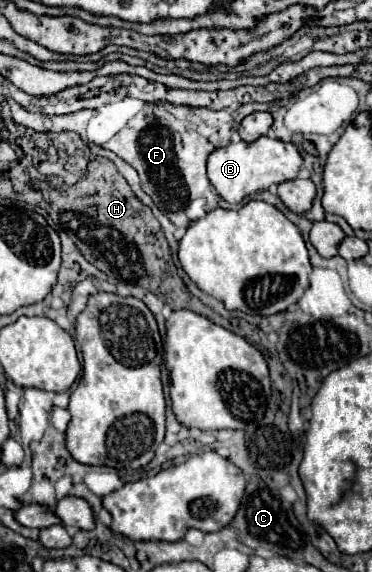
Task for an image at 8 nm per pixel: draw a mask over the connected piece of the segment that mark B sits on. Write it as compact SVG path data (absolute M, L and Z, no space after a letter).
M261 136L255 142L239 140L215 150L207 160L207 176L223 200L229 204L241 204L247 196L259 190L267 190L271 184L281 184L285 180L297 178L301 164L303 158L295 144Z

